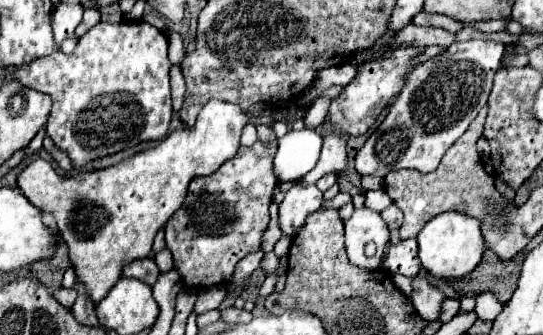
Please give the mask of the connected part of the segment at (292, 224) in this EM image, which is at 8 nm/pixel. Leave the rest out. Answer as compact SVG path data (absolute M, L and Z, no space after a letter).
M294 183L288 191L284 201L280 203L280 227L286 237L294 237L306 217L318 211L322 205L322 191L316 185L300 185Z

